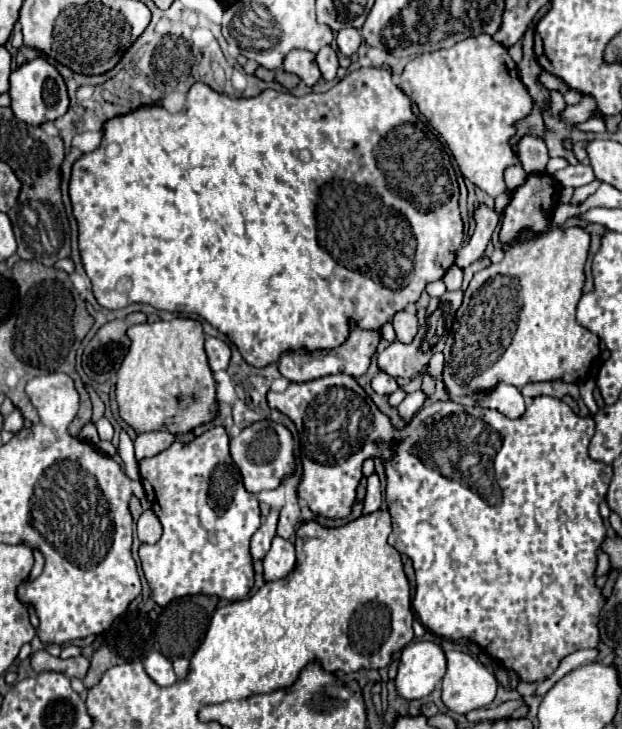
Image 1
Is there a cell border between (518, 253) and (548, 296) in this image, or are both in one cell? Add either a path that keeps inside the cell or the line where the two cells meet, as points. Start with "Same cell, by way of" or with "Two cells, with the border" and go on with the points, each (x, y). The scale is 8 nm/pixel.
Same cell, by way of (534, 277)

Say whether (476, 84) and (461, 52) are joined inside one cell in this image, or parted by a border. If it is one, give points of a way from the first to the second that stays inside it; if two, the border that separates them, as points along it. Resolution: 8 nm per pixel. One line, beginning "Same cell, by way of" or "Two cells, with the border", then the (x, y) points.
Same cell, by way of (467, 69)

